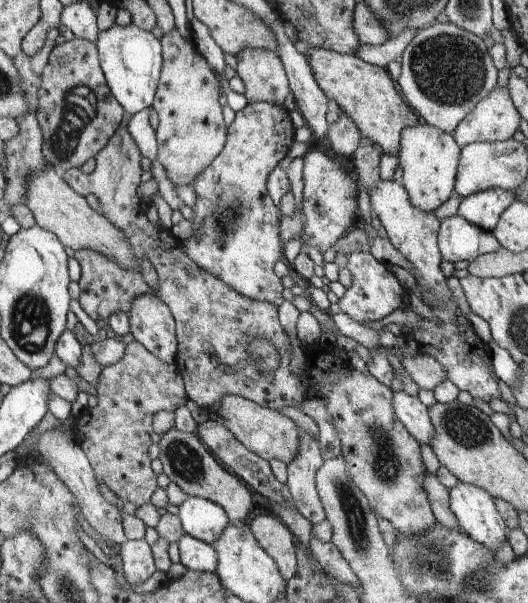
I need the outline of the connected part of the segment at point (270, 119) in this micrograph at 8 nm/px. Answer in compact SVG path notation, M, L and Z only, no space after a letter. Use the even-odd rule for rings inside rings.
M268 102L248 103L243 110L236 112L236 119L228 130L228 143L223 153L200 172L192 186L196 192L196 202L191 207L194 212L192 227L194 234L180 245L192 262L200 269L216 275L222 282L227 283L238 294L258 302L270 302L276 306L282 300L282 282L274 274L274 264L282 260L282 246L280 246L280 210L272 202L270 192L266 192L266 178L282 164L280 160L288 152L288 144L294 142L294 126L286 108L268 104Z

